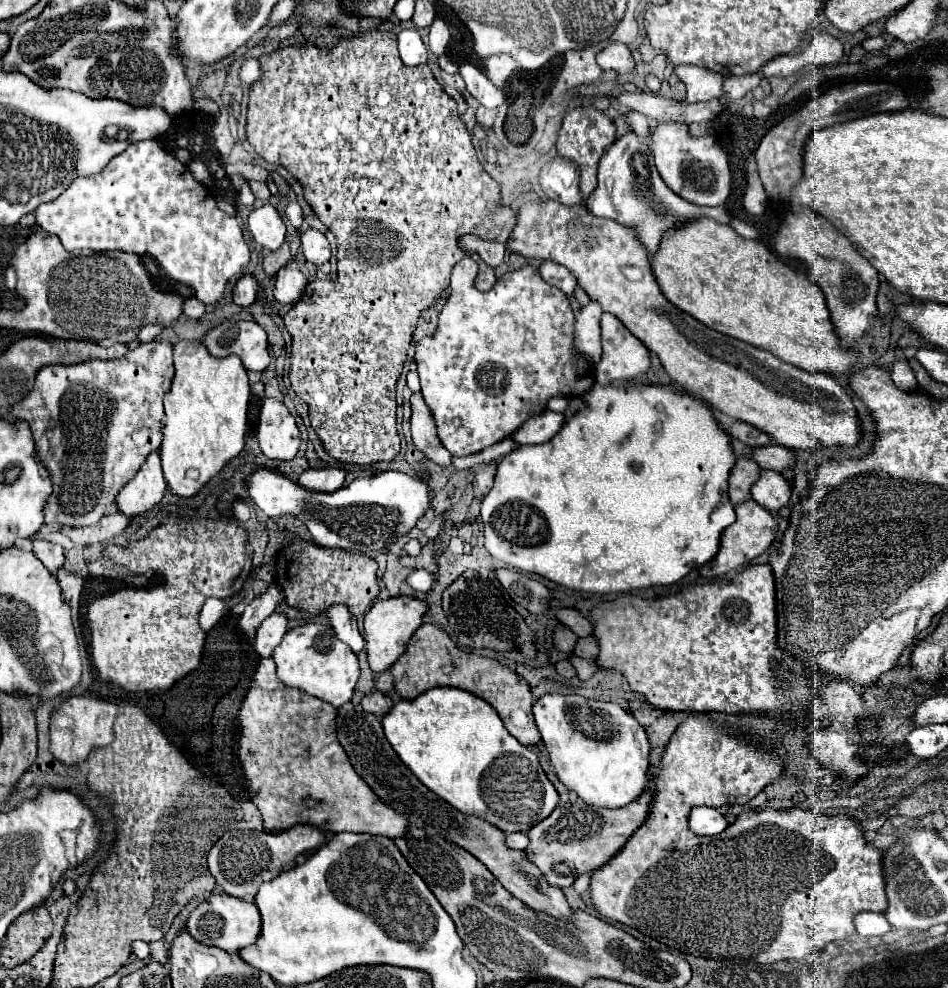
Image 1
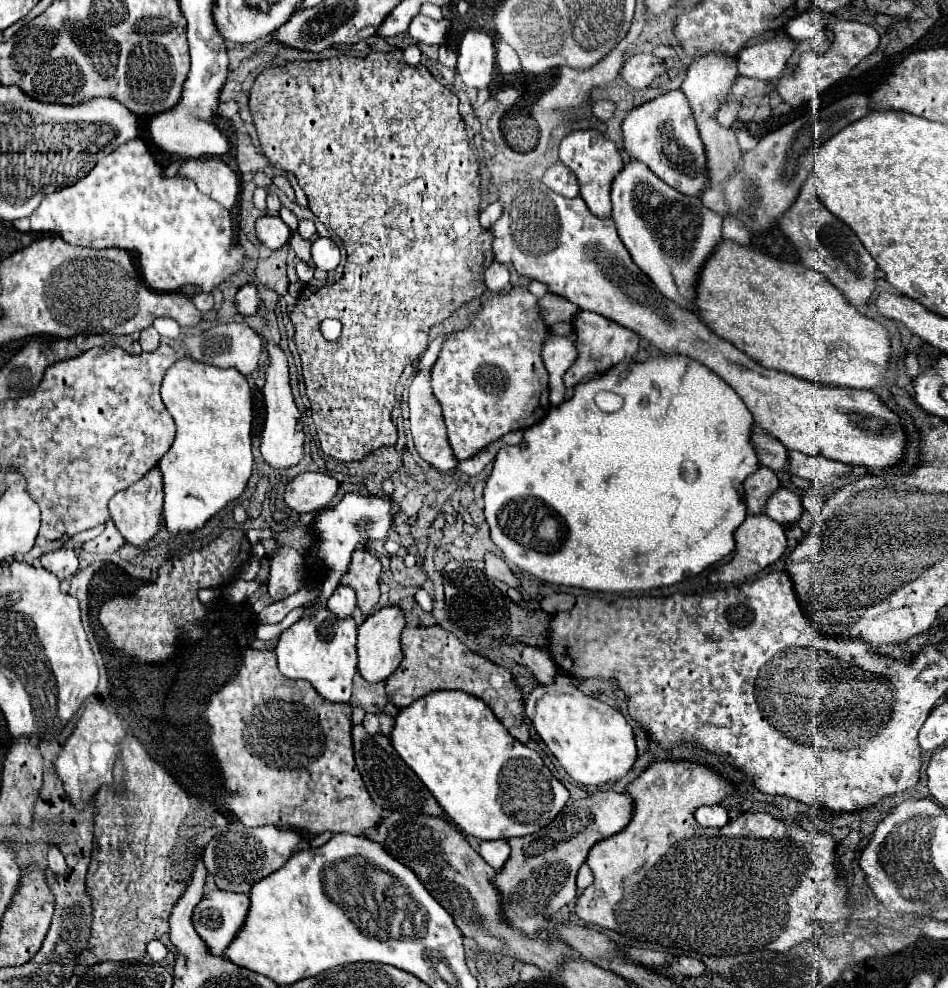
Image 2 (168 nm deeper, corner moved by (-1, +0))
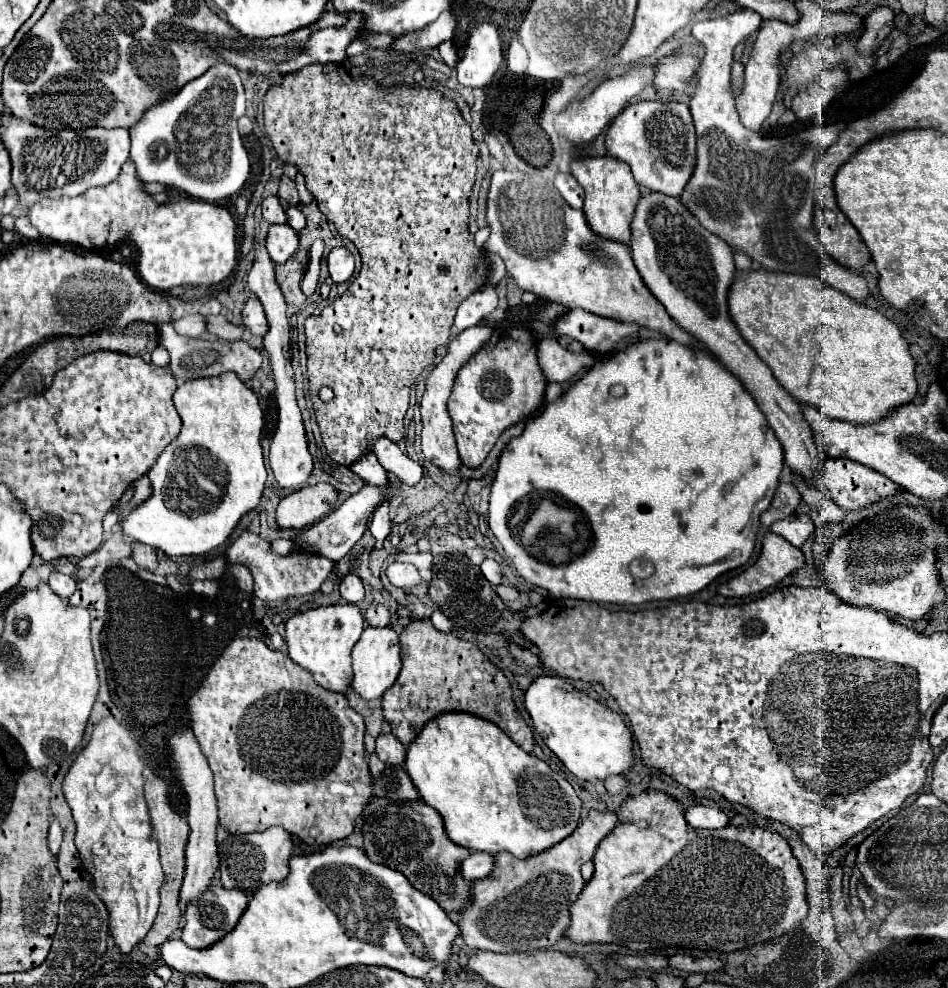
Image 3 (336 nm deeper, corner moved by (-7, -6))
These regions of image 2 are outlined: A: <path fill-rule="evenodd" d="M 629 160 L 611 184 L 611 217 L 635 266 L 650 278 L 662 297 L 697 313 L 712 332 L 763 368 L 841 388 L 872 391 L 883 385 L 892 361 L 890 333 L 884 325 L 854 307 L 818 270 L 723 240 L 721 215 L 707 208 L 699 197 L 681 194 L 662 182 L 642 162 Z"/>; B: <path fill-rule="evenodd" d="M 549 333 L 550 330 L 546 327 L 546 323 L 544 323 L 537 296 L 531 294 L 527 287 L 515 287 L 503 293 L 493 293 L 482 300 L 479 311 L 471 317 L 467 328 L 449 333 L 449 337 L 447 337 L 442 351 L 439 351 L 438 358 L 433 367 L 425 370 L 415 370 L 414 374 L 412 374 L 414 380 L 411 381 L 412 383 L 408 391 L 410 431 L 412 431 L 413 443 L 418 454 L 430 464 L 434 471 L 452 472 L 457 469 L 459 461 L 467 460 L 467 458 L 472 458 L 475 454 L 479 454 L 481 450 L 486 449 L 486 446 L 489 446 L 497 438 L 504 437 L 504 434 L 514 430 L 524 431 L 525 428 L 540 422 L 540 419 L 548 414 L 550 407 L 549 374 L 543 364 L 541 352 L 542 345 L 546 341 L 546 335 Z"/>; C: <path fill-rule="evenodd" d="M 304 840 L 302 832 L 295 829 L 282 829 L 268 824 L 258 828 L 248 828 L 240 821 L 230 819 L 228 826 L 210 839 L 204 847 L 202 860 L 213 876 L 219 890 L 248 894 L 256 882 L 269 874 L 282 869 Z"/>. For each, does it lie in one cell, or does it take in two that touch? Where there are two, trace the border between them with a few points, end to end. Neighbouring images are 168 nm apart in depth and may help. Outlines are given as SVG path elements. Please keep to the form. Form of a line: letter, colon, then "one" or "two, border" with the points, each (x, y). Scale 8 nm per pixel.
A: two, border (722, 238), (701, 268), (694, 292), (694, 307), (697, 312)
B: two, border (430, 368), (430, 385), (433, 396), (441, 406), (446, 436), (452, 453), (459, 460)
C: one

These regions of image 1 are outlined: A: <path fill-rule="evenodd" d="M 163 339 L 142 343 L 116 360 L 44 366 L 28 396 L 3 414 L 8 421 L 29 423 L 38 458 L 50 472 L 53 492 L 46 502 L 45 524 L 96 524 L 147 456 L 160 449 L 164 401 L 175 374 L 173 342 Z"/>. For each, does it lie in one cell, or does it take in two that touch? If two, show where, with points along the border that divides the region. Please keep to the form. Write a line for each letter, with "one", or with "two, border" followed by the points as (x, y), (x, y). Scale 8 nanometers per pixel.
A: one

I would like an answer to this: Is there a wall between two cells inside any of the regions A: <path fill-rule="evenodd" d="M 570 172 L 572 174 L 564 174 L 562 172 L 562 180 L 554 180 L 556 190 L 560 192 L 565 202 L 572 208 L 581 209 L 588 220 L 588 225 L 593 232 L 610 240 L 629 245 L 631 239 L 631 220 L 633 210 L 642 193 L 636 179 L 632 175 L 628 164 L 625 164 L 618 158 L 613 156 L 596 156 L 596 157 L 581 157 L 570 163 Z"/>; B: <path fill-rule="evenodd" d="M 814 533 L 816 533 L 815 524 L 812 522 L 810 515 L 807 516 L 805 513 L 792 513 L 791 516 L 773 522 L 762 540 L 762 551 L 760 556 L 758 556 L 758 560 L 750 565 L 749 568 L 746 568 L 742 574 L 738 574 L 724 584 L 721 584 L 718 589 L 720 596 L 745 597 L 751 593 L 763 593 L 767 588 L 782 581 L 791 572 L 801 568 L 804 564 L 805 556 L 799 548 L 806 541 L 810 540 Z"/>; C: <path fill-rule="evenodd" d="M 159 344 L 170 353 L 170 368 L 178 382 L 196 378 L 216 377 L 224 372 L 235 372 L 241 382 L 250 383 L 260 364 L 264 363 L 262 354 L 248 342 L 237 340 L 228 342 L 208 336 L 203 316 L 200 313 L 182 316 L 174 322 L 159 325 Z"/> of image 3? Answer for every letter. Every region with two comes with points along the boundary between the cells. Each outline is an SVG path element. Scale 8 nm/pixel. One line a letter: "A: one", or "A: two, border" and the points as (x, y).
A: two, border (572, 174), (584, 192), (581, 209)
B: two, border (768, 530), (779, 533), (793, 546), (798, 548)
C: two, border (171, 322), (173, 329), (186, 337), (207, 336)

